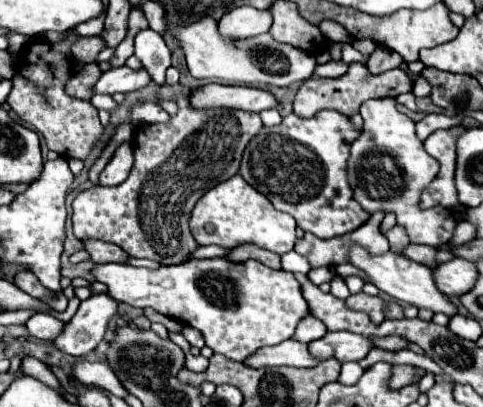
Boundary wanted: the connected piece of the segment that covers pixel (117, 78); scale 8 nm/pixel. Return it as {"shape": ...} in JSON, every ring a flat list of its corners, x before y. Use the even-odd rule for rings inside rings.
{"shape":[[111,67,109,71,105,71,99,81,93,87,93,93,129,93,129,91,137,91,143,89,151,83,151,75,145,71,145,67,141,69,129,69,129,67]]}

